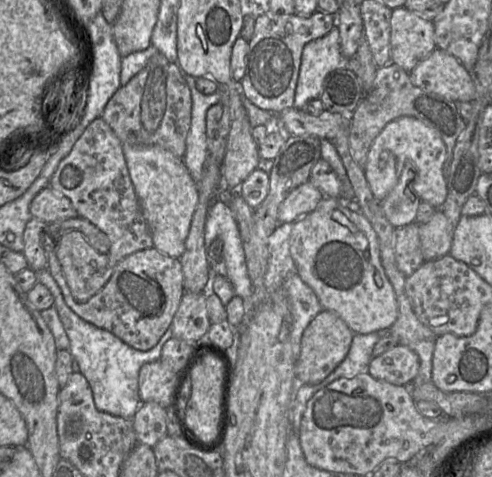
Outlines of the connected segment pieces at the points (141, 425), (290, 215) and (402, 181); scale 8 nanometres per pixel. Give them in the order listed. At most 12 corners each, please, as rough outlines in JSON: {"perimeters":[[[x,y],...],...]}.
{"perimeters":[[[143,402],[132,420],[138,443],[167,435],[167,412]],[[310,181],[280,204],[279,224],[312,212],[324,194]],[[406,165],[380,201],[395,229],[416,221],[421,200],[412,189],[415,167]]]}

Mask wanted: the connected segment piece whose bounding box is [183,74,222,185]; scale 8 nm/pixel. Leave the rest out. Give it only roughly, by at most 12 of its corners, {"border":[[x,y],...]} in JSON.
{"border":[[184,74],[191,93],[191,124],[183,157],[198,185],[207,151],[206,113],[220,92],[206,95]]}

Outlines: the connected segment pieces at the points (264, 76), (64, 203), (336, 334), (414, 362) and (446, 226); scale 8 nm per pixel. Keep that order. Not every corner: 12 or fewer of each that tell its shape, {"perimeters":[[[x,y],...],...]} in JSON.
{"perimeters":[[[258,15],[245,97],[280,113],[293,107],[304,46],[336,15]],[[50,186],[30,213],[47,225],[78,217],[71,201]],[[322,310],[296,361],[298,384],[321,383],[346,357],[353,331]],[[397,345],[373,357],[368,373],[408,386],[419,357]],[[441,209],[419,225],[425,262],[450,255],[455,227]]]}

